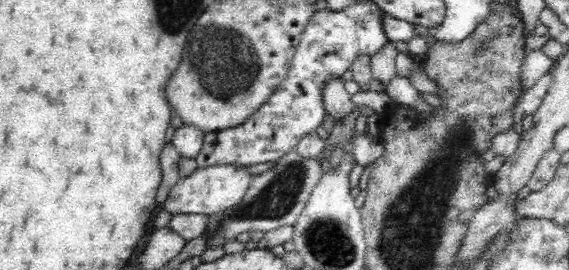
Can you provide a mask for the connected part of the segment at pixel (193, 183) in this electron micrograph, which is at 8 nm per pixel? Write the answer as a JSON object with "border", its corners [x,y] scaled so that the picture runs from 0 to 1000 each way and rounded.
{"border":[[[401,604],[371,619],[350,622],[336,656],[316,663],[306,704],[286,752],[285,774],[309,793],[362,793],[394,789],[420,759],[436,719],[446,648],[436,633],[436,615]]]}

